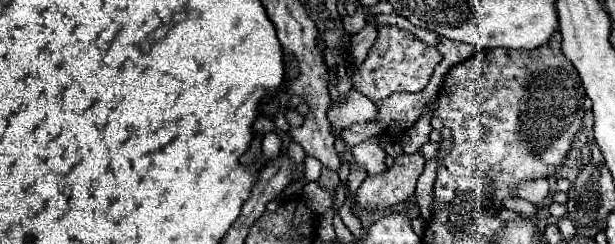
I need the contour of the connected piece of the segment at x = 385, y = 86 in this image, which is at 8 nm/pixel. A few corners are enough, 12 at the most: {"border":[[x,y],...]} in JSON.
{"border":[[382,25],[352,87],[372,101],[422,91],[442,55]]}

